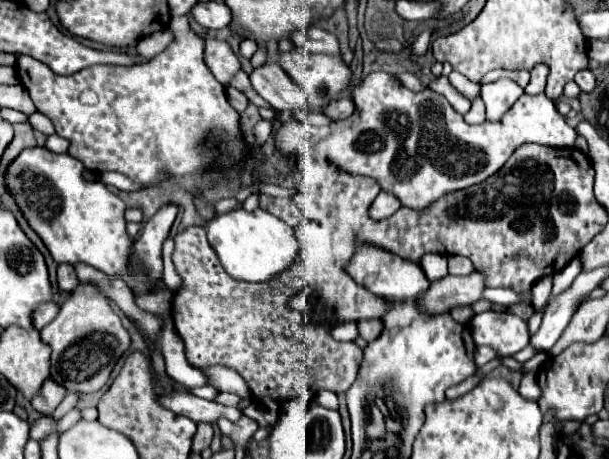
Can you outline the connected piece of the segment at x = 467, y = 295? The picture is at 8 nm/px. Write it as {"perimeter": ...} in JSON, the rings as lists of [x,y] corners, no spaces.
{"perimeter":[[[473,271],[471,275],[465,277],[447,275],[431,283],[431,289],[427,289],[419,297],[419,305],[429,315],[443,313],[451,311],[457,305],[473,305],[475,301],[481,299],[485,289],[487,285],[481,271]]]}

